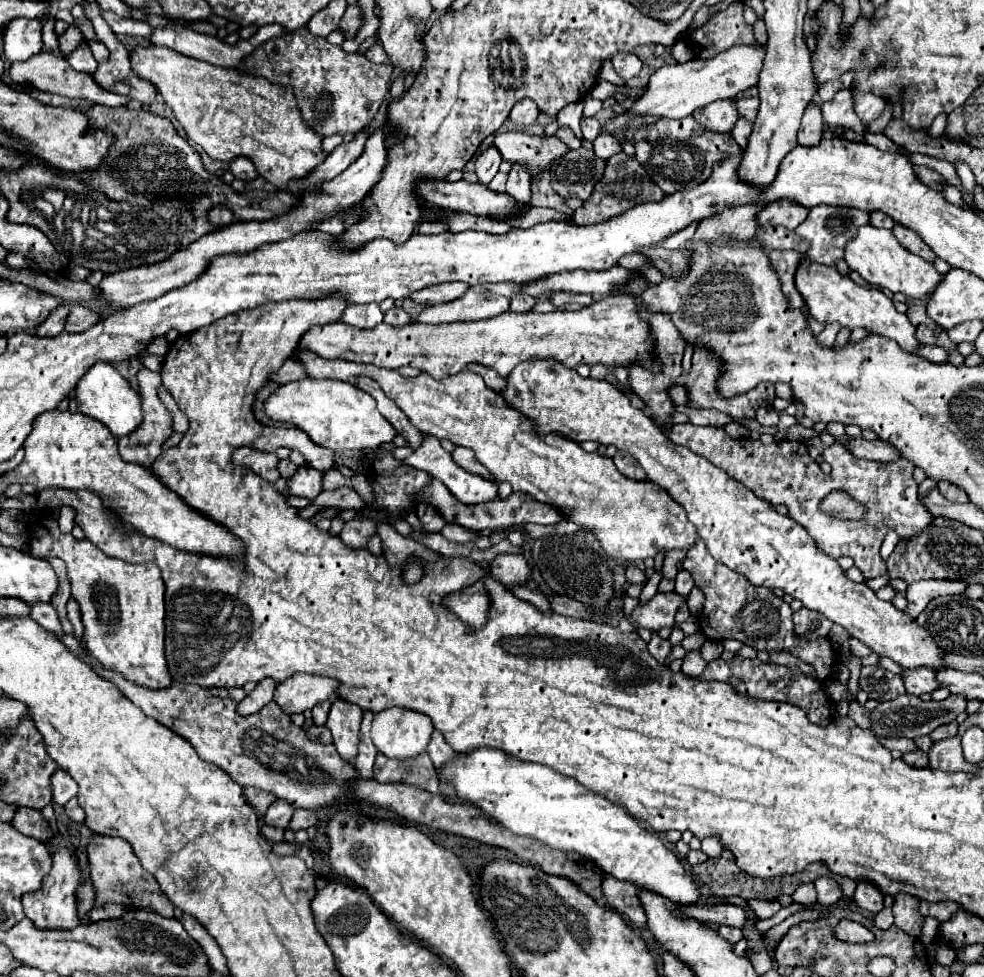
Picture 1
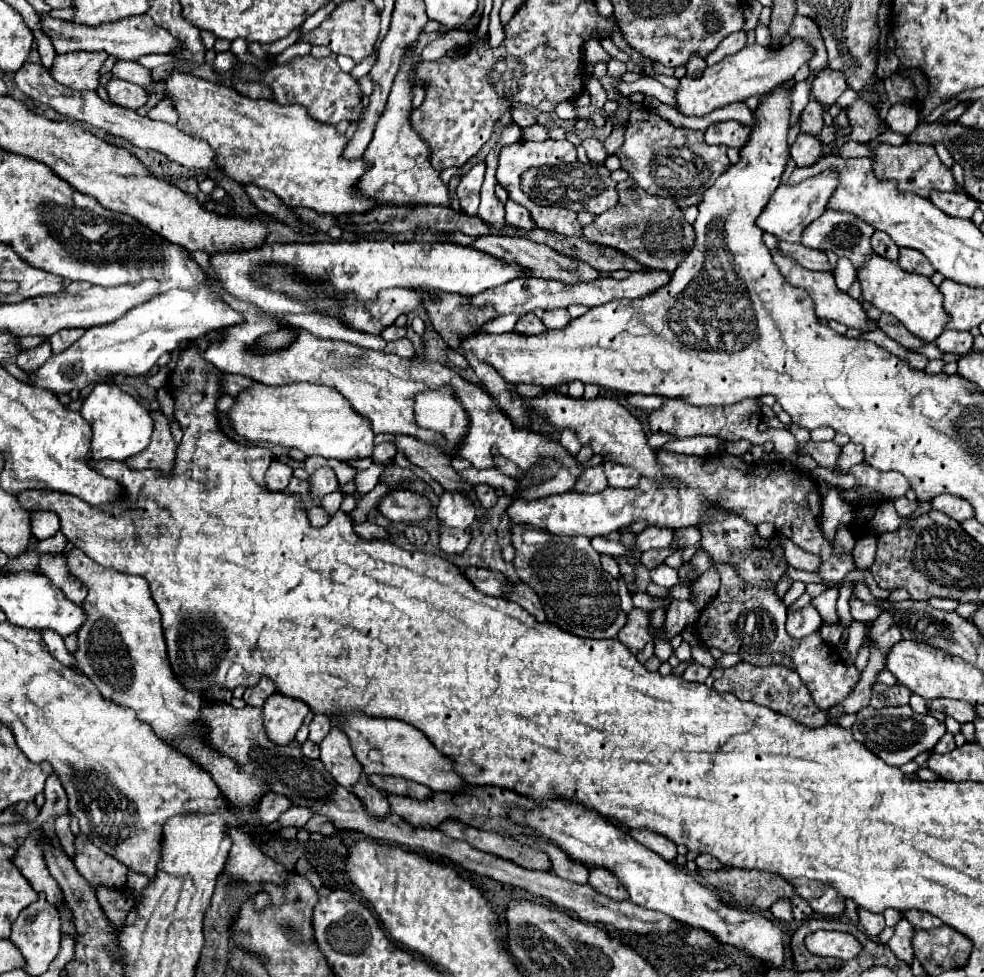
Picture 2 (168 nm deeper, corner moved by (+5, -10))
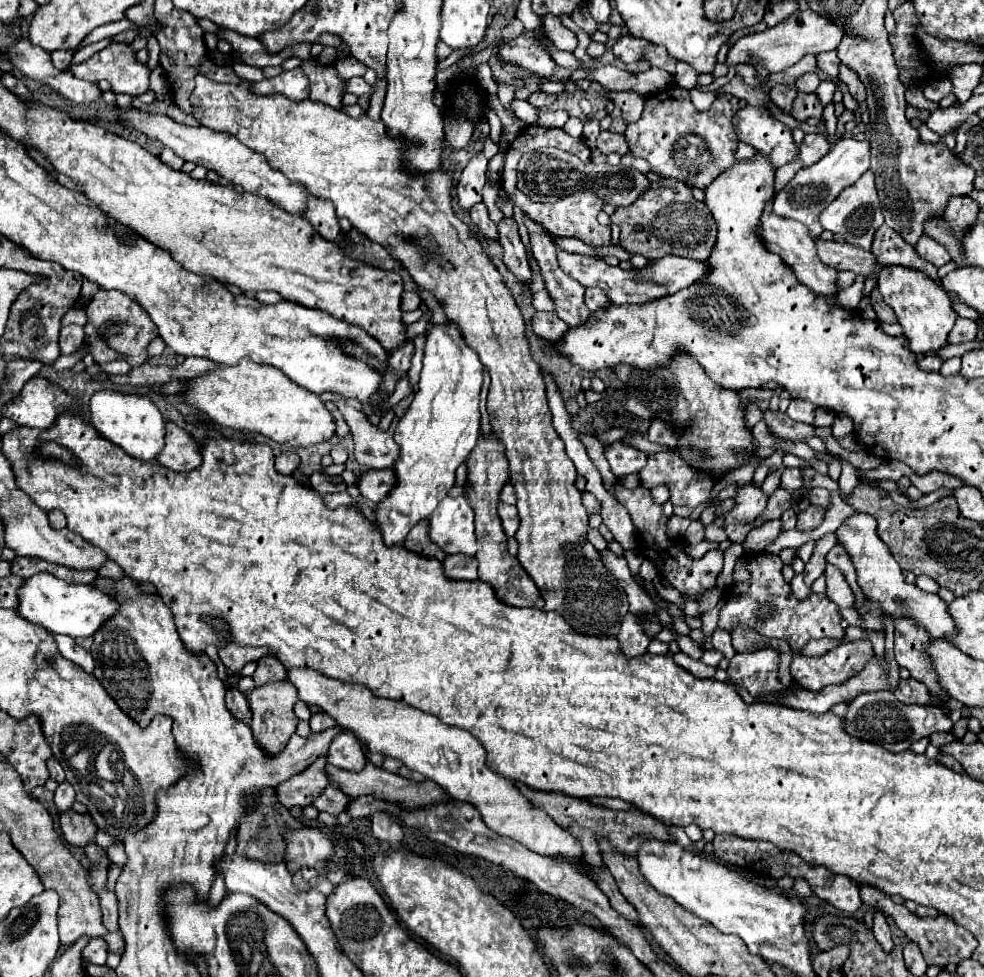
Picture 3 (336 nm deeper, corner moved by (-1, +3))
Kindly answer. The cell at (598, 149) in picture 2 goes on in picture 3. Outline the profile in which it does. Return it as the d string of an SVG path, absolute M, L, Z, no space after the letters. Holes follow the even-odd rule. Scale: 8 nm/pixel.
M602 131L596 139L596 147L598 151L602 151L604 155L608 153L618 153L620 155L626 155L628 153L628 147L626 147L626 139L624 135L618 135L618 133L612 133L612 131Z

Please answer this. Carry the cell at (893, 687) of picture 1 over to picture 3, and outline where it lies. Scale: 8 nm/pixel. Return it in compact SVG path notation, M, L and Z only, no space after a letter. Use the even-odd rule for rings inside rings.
M908 677L908 679L900 679L898 681L898 687L894 689L894 695L904 701L904 703L928 703L930 699L930 693L926 691L926 685L924 683L918 683L916 679Z

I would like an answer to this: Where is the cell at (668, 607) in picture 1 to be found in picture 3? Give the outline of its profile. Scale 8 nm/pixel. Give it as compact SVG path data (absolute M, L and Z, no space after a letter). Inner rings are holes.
M626 613L622 621L622 629L618 633L618 641L622 645L622 653L628 657L636 657L646 653L650 637L646 635L642 621L634 613Z

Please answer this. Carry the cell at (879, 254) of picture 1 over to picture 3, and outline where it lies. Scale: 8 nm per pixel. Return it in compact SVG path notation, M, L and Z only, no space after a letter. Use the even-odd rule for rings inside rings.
M888 265L880 271L876 289L882 293L884 301L894 309L898 323L904 327L904 335L910 343L908 347L914 353L938 351L946 345L946 337L954 327L958 315L954 313L952 299L946 295L940 283L934 283L934 279L930 279L930 275L922 275L922 271Z

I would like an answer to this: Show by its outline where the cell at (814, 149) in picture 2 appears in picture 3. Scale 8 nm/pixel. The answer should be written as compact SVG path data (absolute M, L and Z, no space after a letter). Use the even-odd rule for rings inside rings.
M806 133L802 145L798 147L798 157L804 161L804 165L816 163L822 155L826 155L830 149L830 143L820 133Z

